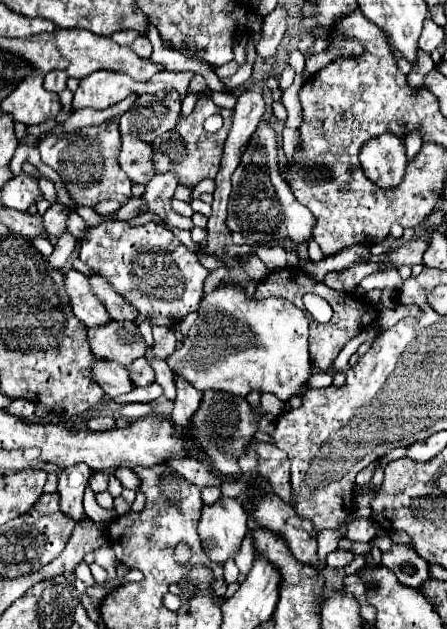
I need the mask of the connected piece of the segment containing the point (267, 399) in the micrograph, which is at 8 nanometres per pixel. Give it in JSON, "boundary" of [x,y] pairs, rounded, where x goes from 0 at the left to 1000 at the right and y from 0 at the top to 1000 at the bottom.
{"boundary":[[[586,626],[582,633],[586,639],[586,652],[600,655],[600,658],[613,658],[613,661],[626,661],[635,655],[635,642],[626,636],[613,633],[613,626]]]}

